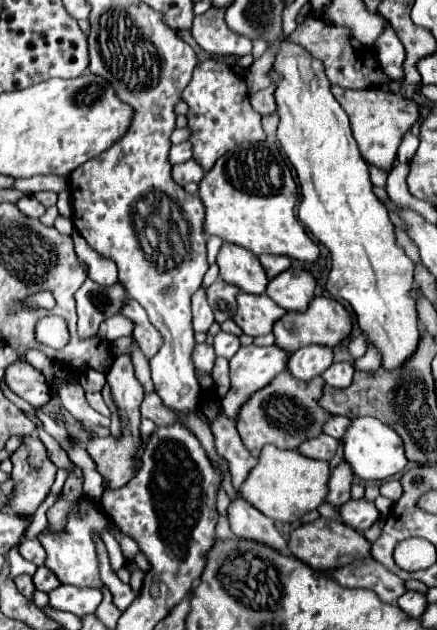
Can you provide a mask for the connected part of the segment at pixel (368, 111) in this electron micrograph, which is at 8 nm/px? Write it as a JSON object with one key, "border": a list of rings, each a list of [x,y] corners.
{"border":[[[333,85],[331,91],[335,99],[341,103],[341,107],[345,109],[345,113],[349,115],[353,137],[359,145],[363,159],[371,165],[391,171],[403,135],[419,121],[421,105],[399,91],[383,91],[383,89],[353,91],[353,89],[341,89],[337,85]]]}

